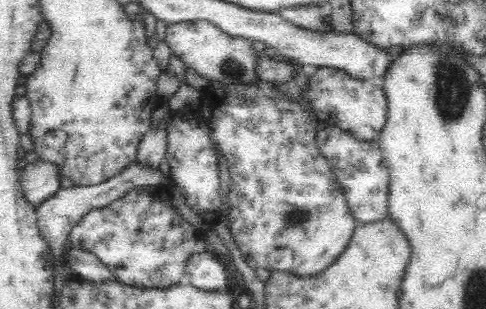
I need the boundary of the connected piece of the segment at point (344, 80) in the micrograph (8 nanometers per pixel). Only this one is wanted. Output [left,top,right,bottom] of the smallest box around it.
[298,67,387,141]

